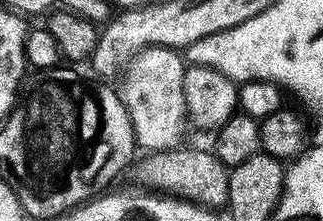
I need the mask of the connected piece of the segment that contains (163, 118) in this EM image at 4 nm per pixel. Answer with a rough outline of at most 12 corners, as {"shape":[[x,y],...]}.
{"shape":[[149,46],[121,95],[144,151],[174,150],[189,127],[185,59]]}

